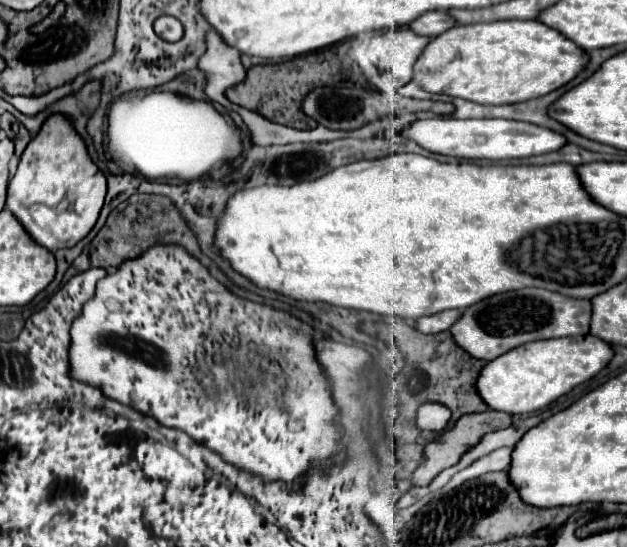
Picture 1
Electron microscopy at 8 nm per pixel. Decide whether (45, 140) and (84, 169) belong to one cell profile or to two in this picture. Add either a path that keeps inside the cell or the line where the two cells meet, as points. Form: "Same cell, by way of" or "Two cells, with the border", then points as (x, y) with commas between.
Same cell, by way of (80, 152)

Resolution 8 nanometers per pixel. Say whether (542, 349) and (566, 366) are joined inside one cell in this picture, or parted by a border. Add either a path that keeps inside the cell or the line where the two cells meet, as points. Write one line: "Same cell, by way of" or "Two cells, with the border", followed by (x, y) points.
Same cell, by way of (559, 352)

